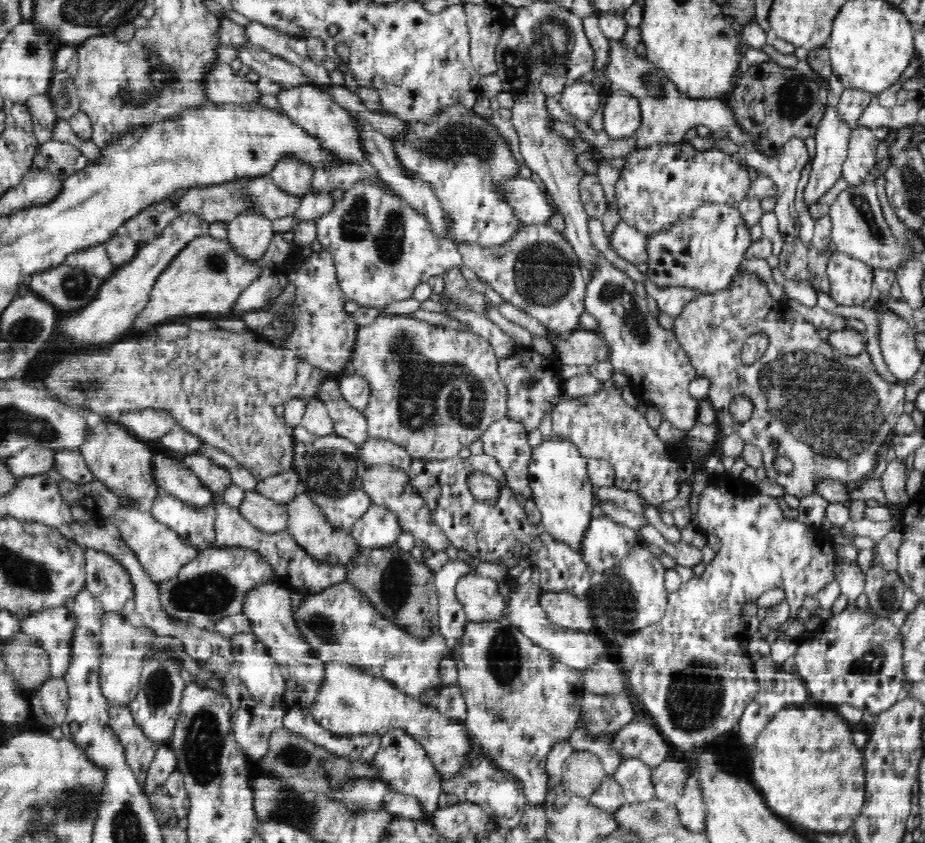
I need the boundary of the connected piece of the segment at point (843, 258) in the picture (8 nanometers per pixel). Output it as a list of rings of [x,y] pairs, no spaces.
[[[836,251],[828,261],[830,296],[840,306],[860,306],[868,302],[872,290],[872,267],[846,253]]]

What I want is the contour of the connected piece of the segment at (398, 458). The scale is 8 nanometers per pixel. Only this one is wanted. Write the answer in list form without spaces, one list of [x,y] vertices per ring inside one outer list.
[[[368,438],[360,447],[360,459],[364,460],[366,466],[386,464],[394,468],[408,471],[412,464],[410,453],[400,446],[393,444],[391,440]]]

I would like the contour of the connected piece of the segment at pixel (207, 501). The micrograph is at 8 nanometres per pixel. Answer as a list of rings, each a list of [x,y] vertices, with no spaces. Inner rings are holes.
[[[155,449],[155,472],[159,492],[170,494],[181,502],[194,507],[213,510],[217,495],[210,493],[198,477],[177,458],[168,457]]]

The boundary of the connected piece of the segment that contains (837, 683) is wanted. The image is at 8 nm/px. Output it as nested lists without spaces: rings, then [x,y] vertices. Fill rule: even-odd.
[[[838,558],[835,578],[841,594],[847,596],[846,608],[813,631],[805,631],[792,639],[797,644],[794,671],[803,681],[812,702],[848,704],[877,716],[896,704],[902,690],[903,637],[890,618],[863,612],[856,606],[855,602],[865,588],[865,573],[856,562]]]

